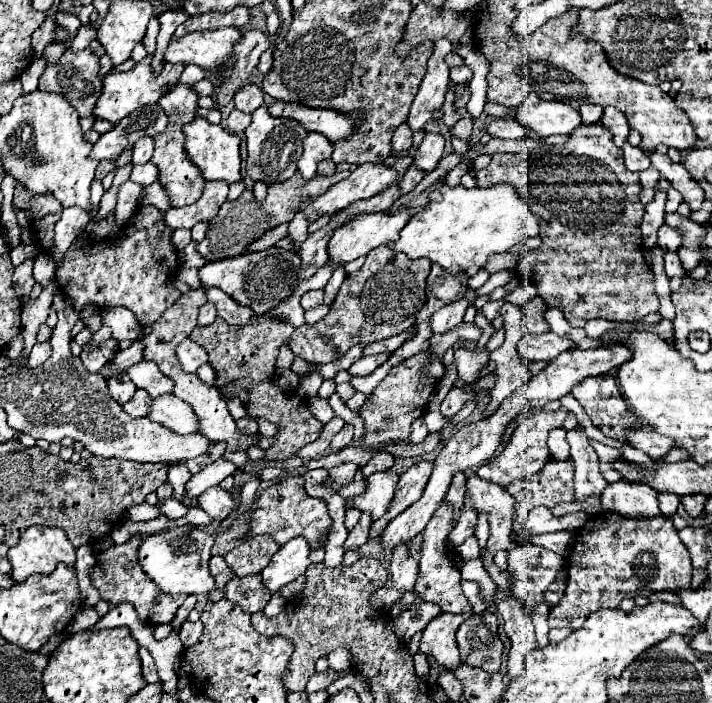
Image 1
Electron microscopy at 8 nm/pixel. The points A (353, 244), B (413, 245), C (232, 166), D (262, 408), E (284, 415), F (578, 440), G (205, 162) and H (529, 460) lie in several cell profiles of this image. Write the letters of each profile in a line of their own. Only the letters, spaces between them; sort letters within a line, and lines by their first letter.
A
B
C G
D E
F
H

